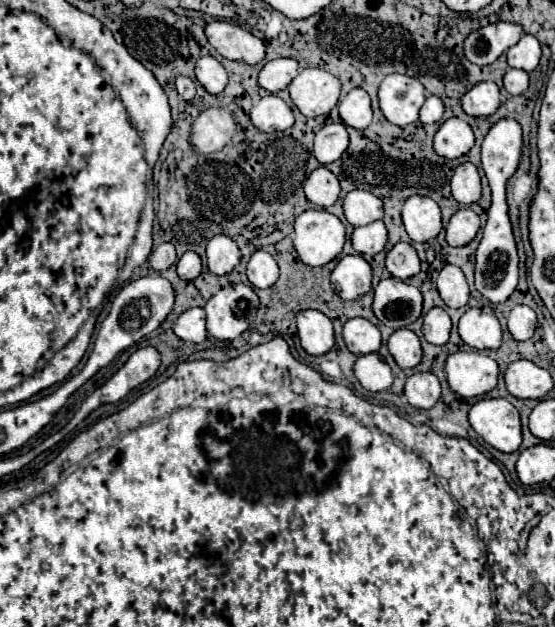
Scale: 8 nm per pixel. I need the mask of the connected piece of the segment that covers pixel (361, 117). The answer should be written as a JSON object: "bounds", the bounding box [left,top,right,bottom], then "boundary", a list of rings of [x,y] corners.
{"bounds":[339,88,373,130],"boundary":[[[353,88],[341,102],[339,102],[339,114],[345,120],[347,126],[363,130],[371,124],[373,110],[371,110],[371,100],[369,94],[363,92],[361,88]]]}

